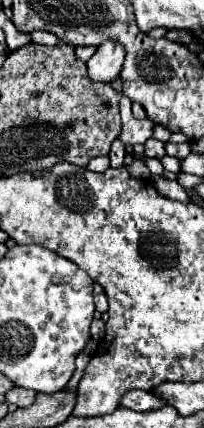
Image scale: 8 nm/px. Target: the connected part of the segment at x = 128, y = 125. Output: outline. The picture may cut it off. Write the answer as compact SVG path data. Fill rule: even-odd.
M115 81L115 85L111 85L115 91L121 93L121 119L123 119L123 129L119 139L125 145L137 145L137 143L145 143L147 139L153 137L153 127L155 123L151 119L135 119L131 113L131 99L127 95L123 95L121 89L121 81Z

